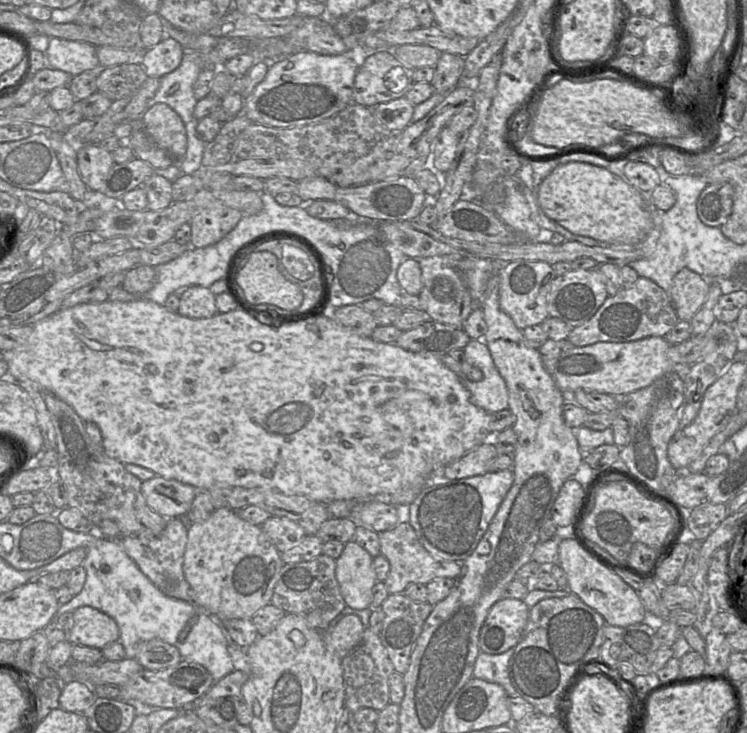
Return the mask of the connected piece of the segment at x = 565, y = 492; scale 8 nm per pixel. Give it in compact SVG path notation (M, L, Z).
M570 478L561 487L551 508L551 518L559 527L569 526L584 495L584 487Z

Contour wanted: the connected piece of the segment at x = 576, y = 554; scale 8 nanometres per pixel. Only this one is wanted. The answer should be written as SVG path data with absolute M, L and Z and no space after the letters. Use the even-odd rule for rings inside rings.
M572 537L561 540L558 563L566 573L568 590L598 612L606 624L628 626L644 620L646 608L638 591L625 583L612 568L585 551Z

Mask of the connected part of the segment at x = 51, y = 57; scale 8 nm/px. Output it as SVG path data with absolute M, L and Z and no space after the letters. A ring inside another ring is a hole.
M49 37L45 52L51 68L77 76L84 71L99 71L101 68L96 47L90 43Z

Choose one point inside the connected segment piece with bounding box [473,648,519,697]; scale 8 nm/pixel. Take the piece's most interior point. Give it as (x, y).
(490, 667)

